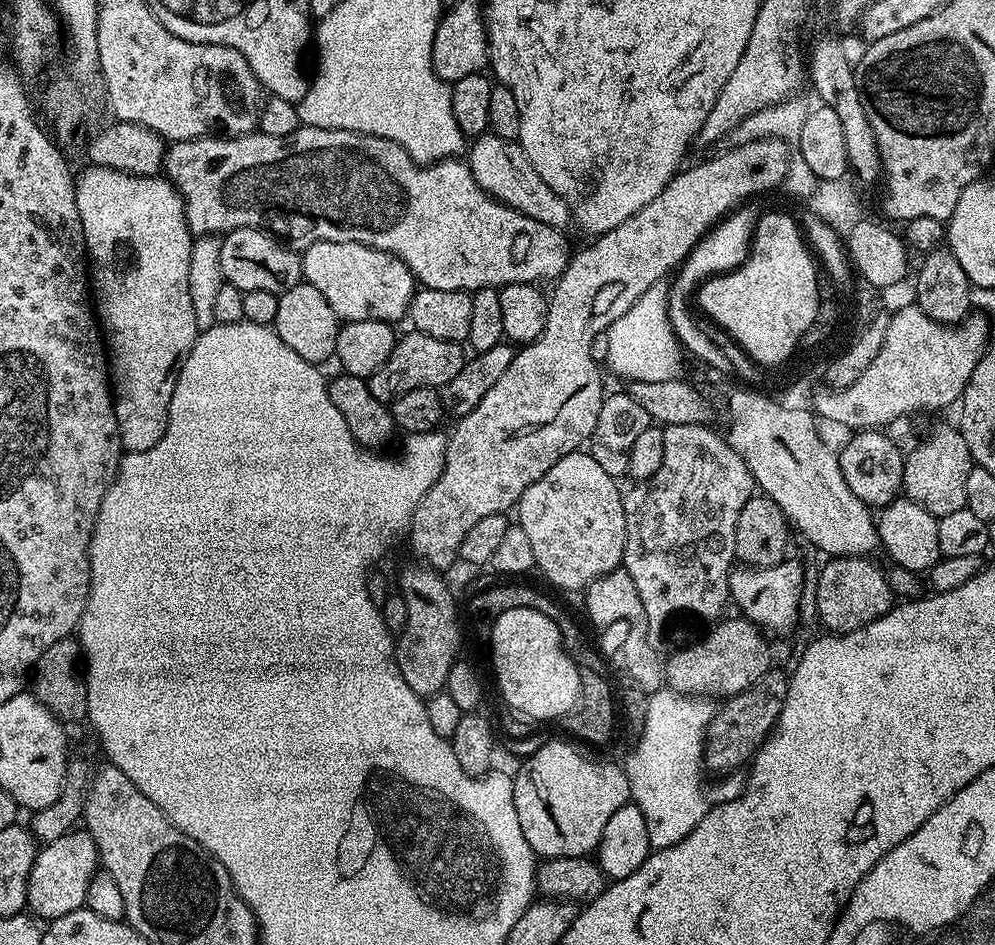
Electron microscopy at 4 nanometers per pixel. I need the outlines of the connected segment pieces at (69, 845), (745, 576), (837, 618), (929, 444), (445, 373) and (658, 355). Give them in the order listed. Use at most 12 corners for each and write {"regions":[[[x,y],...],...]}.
{"regions":[[[86,830],[47,841],[27,907],[44,922],[85,907],[100,851]],[[793,558],[736,566],[728,595],[765,633],[800,620],[804,572]],[[868,556],[825,559],[816,612],[832,634],[894,607]],[[940,424],[904,458],[905,497],[937,518],[966,506],[974,466]],[[415,330],[367,377],[374,398],[443,388],[463,347]],[[669,285],[646,290],[606,333],[625,381],[681,375]]]}

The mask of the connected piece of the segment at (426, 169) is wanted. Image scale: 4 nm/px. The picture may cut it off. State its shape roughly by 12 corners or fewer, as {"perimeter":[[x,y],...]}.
{"perimeter":[[301,126],[177,140],[193,237],[394,254],[423,287],[552,282],[561,229],[463,159]]}

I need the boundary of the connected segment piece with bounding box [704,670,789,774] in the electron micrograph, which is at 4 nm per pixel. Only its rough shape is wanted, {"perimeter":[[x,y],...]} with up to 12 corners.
{"perimeter":[[789,673],[725,699],[704,742],[709,773],[747,765],[780,718]]}

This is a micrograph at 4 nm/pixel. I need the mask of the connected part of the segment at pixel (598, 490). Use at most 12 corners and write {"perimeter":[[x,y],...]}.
{"perimeter":[[577,450],[520,495],[538,572],[579,593],[621,565],[617,477]]}

